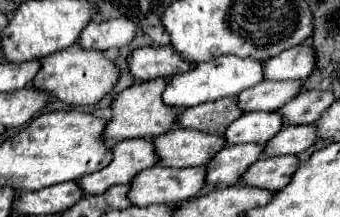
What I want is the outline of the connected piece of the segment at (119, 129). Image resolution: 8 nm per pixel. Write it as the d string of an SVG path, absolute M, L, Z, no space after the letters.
M156 78L150 82L138 82L128 90L124 90L112 104L114 116L104 130L104 138L120 142L120 140L132 138L157 137L172 130L178 120L178 112L174 106L168 108L168 104L164 104L162 100L162 92L166 84L168 84L168 78Z

